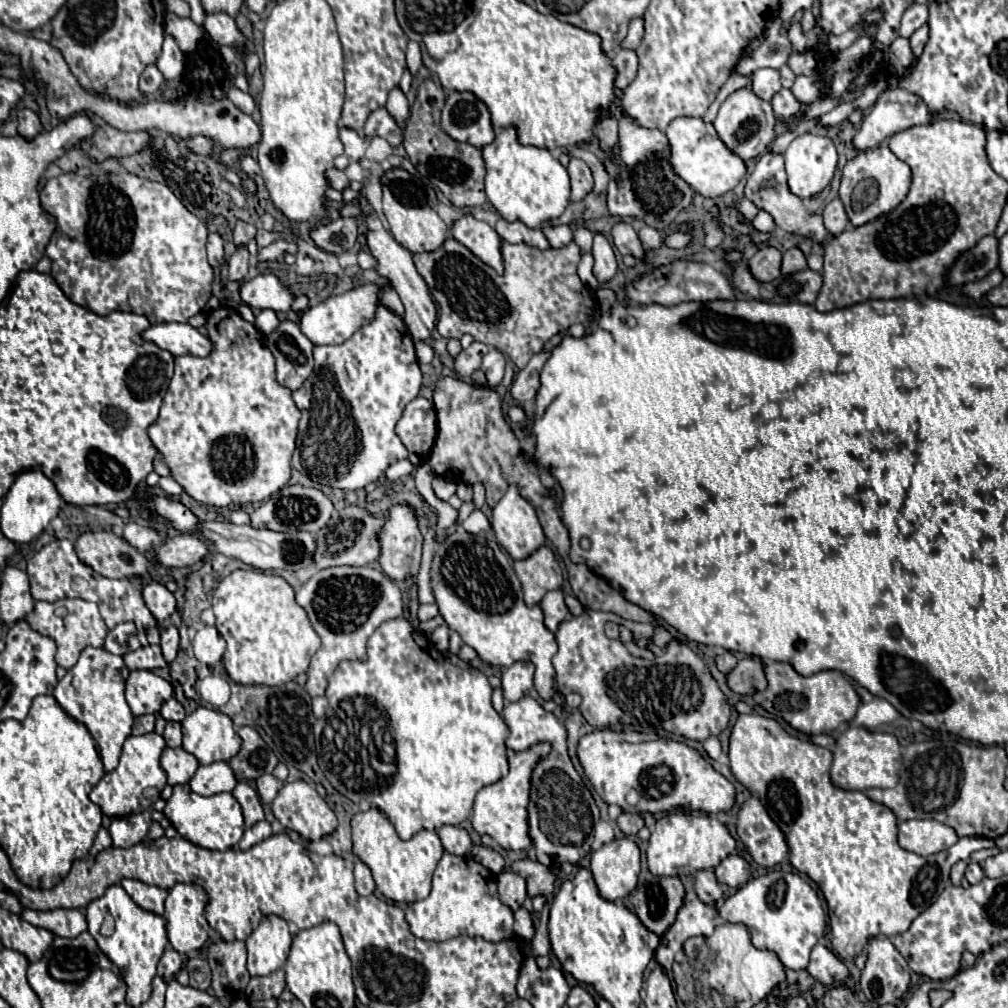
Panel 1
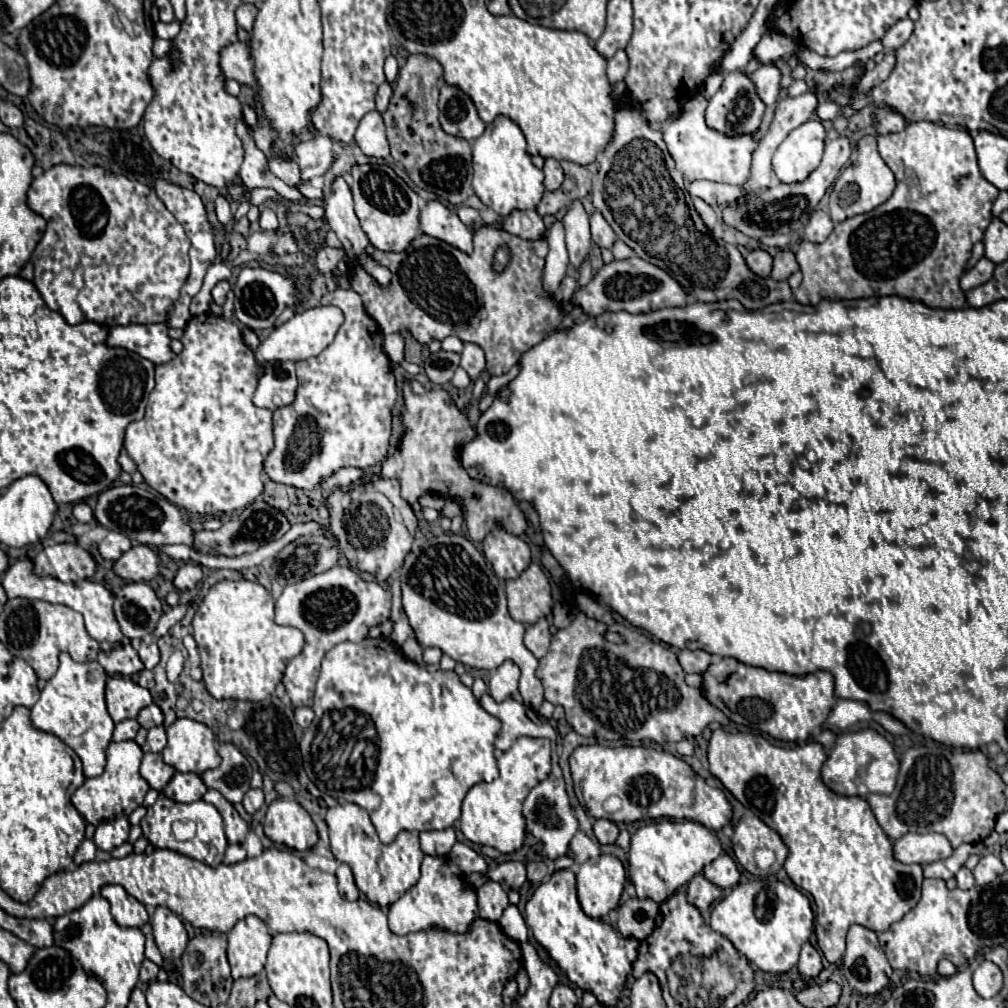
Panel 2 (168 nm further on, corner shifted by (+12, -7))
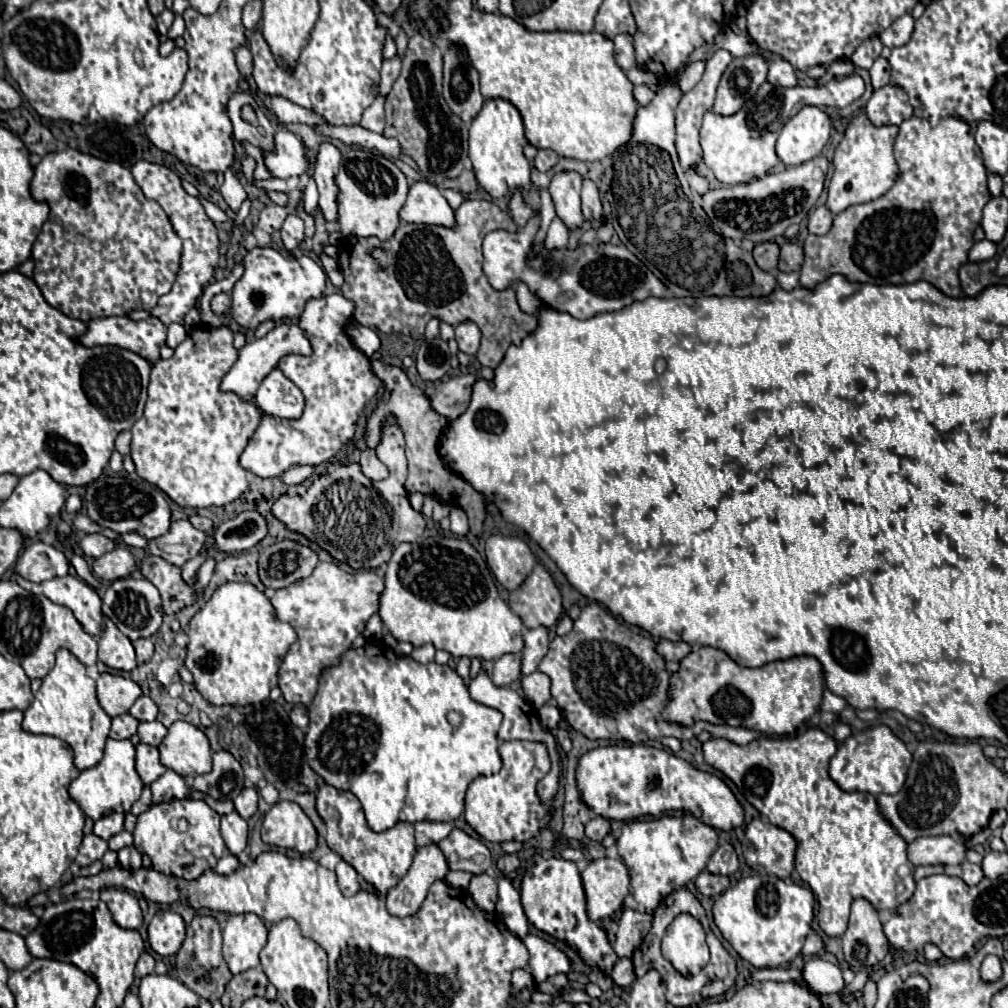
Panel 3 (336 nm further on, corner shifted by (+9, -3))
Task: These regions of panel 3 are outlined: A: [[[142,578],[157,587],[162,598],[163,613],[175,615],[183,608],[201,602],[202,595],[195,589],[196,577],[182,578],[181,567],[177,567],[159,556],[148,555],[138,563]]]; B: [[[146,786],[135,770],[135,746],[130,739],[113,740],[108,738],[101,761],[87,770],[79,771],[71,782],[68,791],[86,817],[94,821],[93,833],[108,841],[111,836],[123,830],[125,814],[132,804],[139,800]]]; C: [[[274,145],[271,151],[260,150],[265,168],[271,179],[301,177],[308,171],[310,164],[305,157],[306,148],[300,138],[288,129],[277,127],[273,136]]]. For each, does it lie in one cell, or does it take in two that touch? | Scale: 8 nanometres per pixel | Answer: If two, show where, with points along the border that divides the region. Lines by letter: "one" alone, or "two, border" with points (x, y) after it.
A: one
B: two, border (124, 814), (112, 811), (94, 821)
C: one

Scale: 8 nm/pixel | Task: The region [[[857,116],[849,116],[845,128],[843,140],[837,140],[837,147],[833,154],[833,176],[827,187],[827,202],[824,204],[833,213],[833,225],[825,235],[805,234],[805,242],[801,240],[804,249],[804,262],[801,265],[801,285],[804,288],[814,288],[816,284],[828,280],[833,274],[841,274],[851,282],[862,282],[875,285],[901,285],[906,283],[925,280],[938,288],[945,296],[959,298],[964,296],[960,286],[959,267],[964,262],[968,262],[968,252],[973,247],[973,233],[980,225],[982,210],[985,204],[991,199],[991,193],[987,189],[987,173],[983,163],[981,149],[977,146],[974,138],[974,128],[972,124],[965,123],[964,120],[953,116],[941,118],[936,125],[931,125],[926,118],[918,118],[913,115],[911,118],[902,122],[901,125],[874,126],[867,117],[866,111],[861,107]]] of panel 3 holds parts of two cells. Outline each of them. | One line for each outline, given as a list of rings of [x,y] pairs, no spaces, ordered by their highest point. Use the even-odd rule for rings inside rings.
[[[861,107],[857,116],[849,116],[843,140],[837,140],[833,154],[833,176],[827,187],[827,202],[824,204],[833,215],[850,206],[872,202],[880,198],[895,184],[898,165],[894,155],[895,139],[899,127],[895,125],[874,126]]]
[[[915,115],[902,122],[894,145],[898,165],[895,184],[880,198],[850,206],[834,215],[833,225],[825,235],[805,234],[805,242],[801,240],[804,262],[801,265],[800,286],[814,288],[833,274],[841,274],[851,282],[875,285],[901,285],[925,280],[945,296],[964,296],[959,267],[968,262],[968,252],[974,244],[973,233],[979,227],[983,207],[992,195],[987,189],[988,170],[974,134],[972,124],[953,116],[941,118],[936,125]]]

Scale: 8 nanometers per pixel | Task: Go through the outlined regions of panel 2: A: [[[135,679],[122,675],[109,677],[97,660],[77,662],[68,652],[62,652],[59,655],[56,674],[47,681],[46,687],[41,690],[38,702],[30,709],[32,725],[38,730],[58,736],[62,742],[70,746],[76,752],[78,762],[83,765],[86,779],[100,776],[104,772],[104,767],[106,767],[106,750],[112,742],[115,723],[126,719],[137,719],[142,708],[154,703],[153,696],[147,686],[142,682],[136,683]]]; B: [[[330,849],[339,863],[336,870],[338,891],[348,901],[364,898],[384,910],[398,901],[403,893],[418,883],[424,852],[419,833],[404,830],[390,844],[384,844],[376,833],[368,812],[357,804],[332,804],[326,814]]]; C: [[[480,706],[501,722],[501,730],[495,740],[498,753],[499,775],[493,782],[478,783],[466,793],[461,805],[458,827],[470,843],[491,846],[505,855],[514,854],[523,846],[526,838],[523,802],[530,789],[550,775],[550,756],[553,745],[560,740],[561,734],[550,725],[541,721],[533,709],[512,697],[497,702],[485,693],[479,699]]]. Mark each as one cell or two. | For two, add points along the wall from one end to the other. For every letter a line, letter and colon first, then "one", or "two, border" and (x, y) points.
A: two, border (109, 677), (105, 681), (105, 706), (109, 716), (115, 722)
B: two, border (339, 863), (343, 862), (348, 866), (360, 896)
C: two, border (553, 744), (546, 737), (522, 735), (507, 749), (498, 754)

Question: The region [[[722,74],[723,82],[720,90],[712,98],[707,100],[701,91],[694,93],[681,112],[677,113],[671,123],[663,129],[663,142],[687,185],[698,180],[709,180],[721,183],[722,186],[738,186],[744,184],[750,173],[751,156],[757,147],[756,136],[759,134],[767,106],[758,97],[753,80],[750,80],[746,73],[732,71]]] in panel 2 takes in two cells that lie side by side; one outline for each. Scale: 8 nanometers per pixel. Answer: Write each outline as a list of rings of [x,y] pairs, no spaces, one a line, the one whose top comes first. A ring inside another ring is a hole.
[[[742,71],[723,72],[722,74],[723,82],[720,90],[707,100],[705,111],[707,126],[728,137],[758,136],[767,106],[758,97],[753,80],[750,80],[749,76]]]
[[[701,91],[690,96],[681,112],[663,129],[663,142],[687,185],[698,180],[709,180],[722,186],[744,184],[750,173],[751,156],[757,147],[757,138],[749,135],[728,137],[714,131],[706,124],[706,107],[707,99]]]

